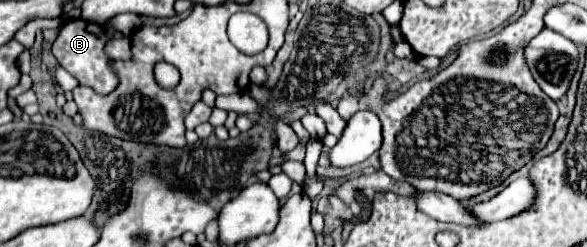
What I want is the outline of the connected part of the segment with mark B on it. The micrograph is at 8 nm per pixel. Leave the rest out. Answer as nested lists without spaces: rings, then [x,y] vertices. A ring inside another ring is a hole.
[[[75,19],[75,21],[65,21],[55,43],[53,43],[53,55],[57,59],[57,63],[69,71],[75,79],[79,79],[79,83],[93,87],[97,93],[111,93],[111,89],[115,89],[117,85],[117,77],[115,73],[111,73],[107,55],[103,53],[103,45],[109,41],[109,37],[105,35],[103,27],[97,23],[87,23],[83,19]]]

